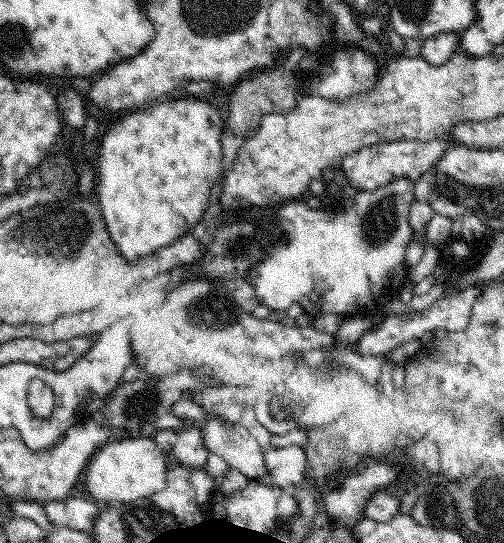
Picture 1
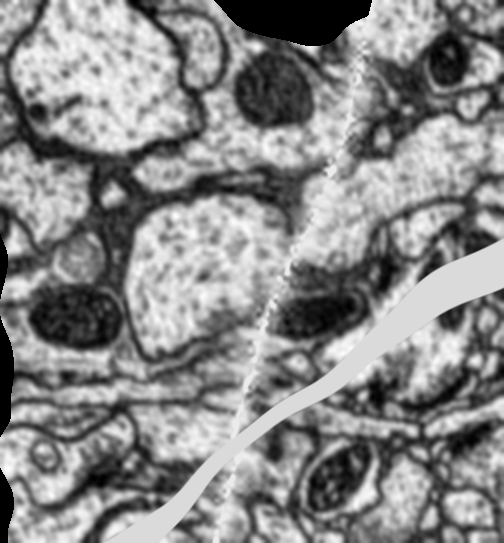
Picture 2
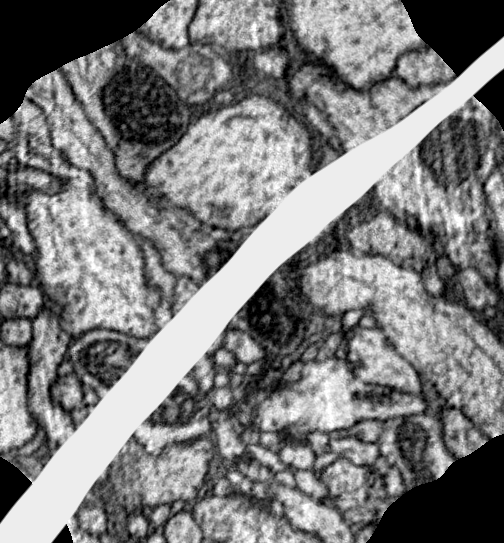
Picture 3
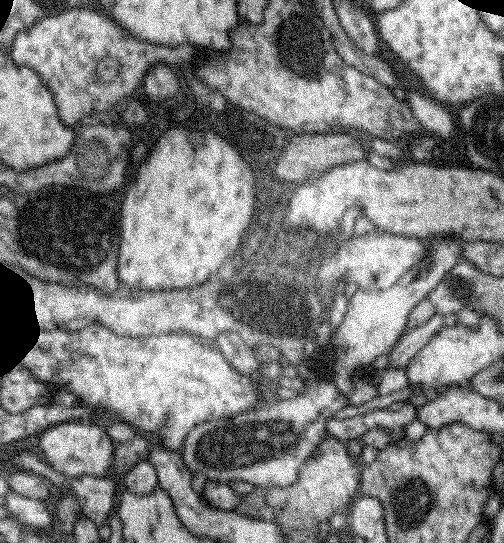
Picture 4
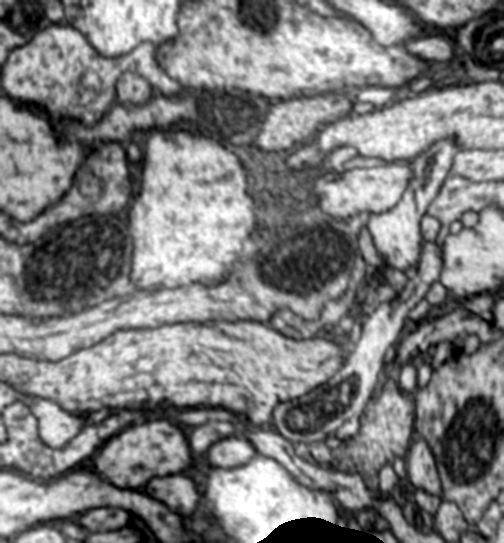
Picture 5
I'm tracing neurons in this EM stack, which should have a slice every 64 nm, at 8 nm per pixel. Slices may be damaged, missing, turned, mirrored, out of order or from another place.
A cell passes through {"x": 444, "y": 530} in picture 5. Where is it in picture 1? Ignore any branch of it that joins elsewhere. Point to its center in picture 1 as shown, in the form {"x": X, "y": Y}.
{"x": 457, "y": 462}

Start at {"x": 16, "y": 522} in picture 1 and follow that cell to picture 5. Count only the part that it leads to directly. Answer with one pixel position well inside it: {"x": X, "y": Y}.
{"x": 42, "y": 540}

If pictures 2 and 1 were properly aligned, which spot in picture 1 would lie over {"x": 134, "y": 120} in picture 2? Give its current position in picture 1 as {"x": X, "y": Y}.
{"x": 96, "y": 36}

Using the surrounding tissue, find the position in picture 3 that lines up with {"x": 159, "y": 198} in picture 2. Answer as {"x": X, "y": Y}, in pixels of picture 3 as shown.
{"x": 283, "y": 95}

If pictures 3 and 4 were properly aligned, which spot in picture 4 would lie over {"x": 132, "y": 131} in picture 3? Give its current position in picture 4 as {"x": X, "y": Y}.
{"x": 85, "y": 255}

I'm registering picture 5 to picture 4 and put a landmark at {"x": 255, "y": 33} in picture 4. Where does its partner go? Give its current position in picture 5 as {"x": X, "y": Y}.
{"x": 200, "y": 7}

